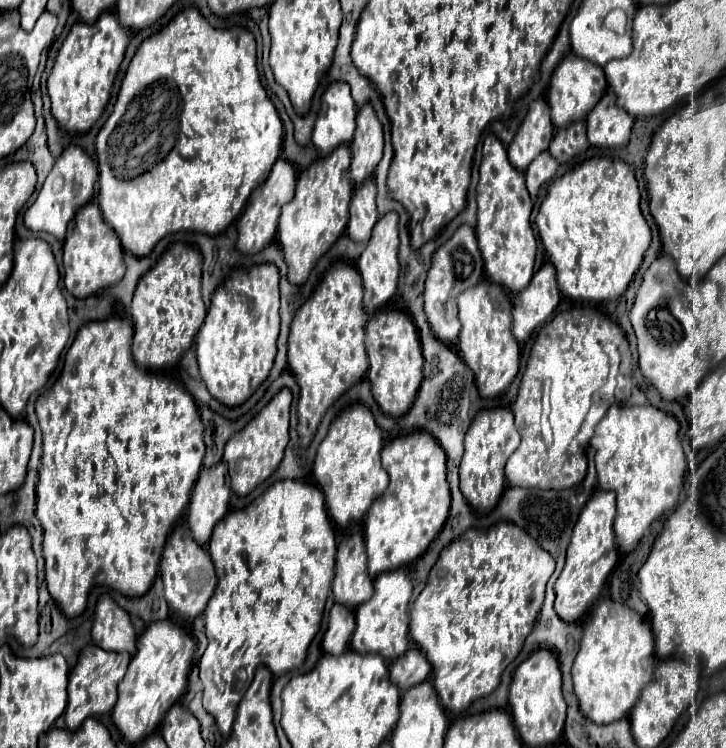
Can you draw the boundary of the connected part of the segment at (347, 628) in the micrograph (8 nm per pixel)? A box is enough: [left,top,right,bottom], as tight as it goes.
[322,603,354,655]

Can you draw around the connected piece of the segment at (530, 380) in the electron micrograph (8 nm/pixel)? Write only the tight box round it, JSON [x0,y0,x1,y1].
[506,307,630,489]

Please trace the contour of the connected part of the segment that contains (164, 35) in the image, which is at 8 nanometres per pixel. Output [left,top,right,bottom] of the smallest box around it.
[96,7,282,257]

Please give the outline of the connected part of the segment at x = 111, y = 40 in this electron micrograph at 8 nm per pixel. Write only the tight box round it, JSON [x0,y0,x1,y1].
[48,11,130,133]

